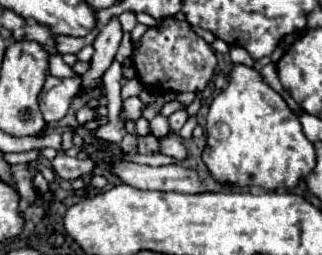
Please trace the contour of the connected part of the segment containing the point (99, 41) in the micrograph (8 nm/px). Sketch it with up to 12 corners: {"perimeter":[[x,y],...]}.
{"perimeter":[[115,16],[93,42],[85,90],[95,88],[111,66],[123,38]]}

